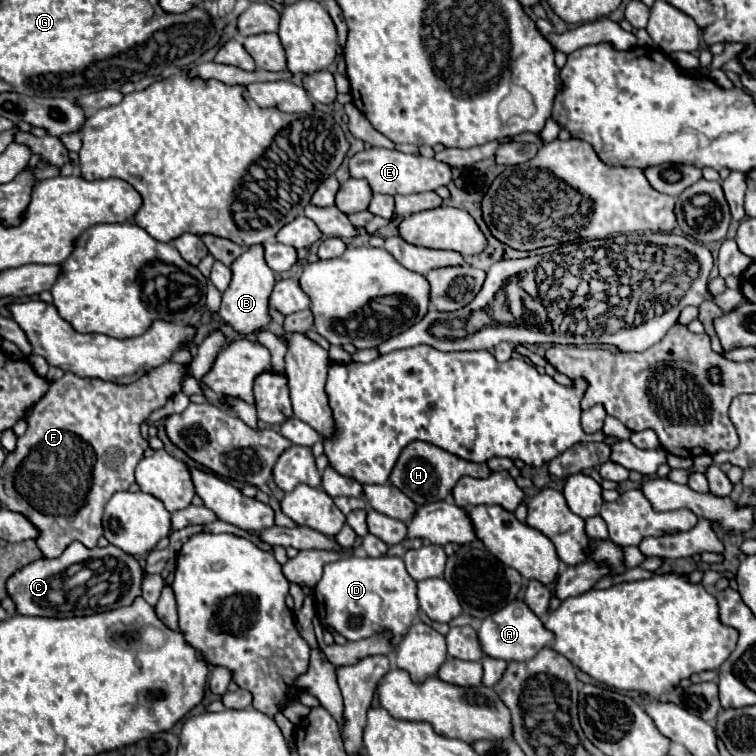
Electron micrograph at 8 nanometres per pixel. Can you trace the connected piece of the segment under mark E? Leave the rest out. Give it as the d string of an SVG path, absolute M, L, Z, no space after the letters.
M367 148L357 152L349 160L349 172L353 178L365 178L373 192L379 194L415 194L437 190L439 186L447 186L451 182L451 166L439 162L435 158L425 158L421 154L403 154L397 150L385 148Z

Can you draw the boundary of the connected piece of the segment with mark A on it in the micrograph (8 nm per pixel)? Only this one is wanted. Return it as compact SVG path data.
M513 600L499 612L487 616L479 628L479 642L487 656L501 660L531 660L541 648L553 642L553 632L543 626L543 622L533 614L533 610L523 600Z

